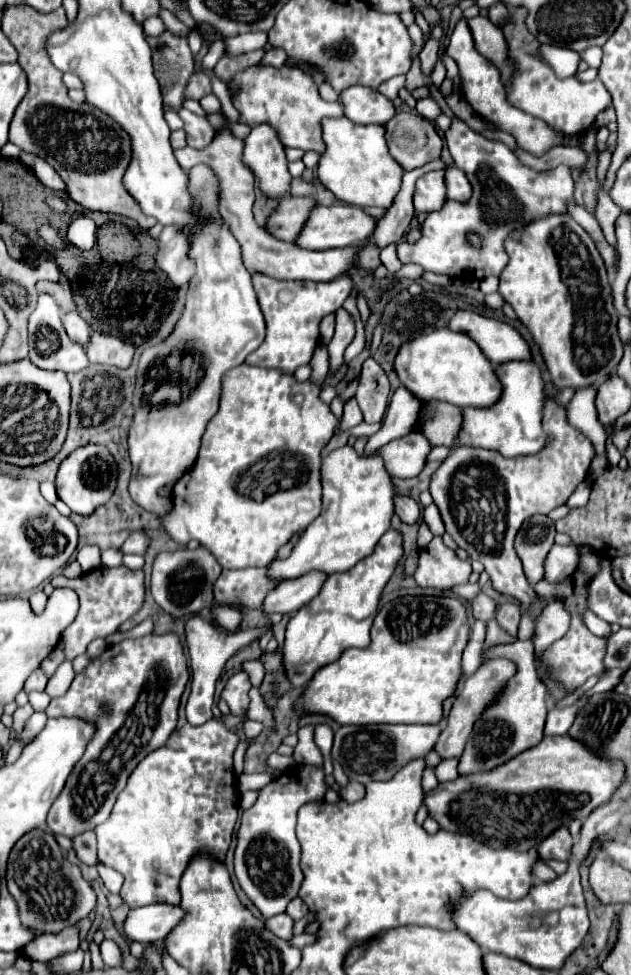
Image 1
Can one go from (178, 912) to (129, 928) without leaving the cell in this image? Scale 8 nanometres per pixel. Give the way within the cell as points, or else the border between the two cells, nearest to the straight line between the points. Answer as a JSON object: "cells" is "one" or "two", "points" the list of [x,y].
{"cells":"one","points":[[153,919]]}

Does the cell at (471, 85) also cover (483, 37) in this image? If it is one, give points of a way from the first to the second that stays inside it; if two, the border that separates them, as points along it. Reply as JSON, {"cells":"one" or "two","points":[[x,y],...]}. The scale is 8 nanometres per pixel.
{"cells":"two","points":[[467,20],[476,49],[500,70],[501,80],[505,86]]}

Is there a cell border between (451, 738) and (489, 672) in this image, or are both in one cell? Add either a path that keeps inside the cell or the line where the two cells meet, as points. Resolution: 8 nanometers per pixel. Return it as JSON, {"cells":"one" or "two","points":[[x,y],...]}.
{"cells":"one","points":[[455,735]]}

